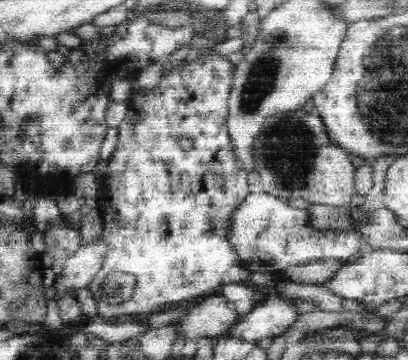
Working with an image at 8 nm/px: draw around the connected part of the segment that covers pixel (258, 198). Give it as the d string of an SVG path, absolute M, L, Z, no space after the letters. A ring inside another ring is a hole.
M268 192L250 193L232 220L230 239L238 248L240 264L251 271L282 271L285 267L320 258L348 261L360 248L361 234L357 229L320 229L314 226L310 207L294 207L290 205L290 198Z

